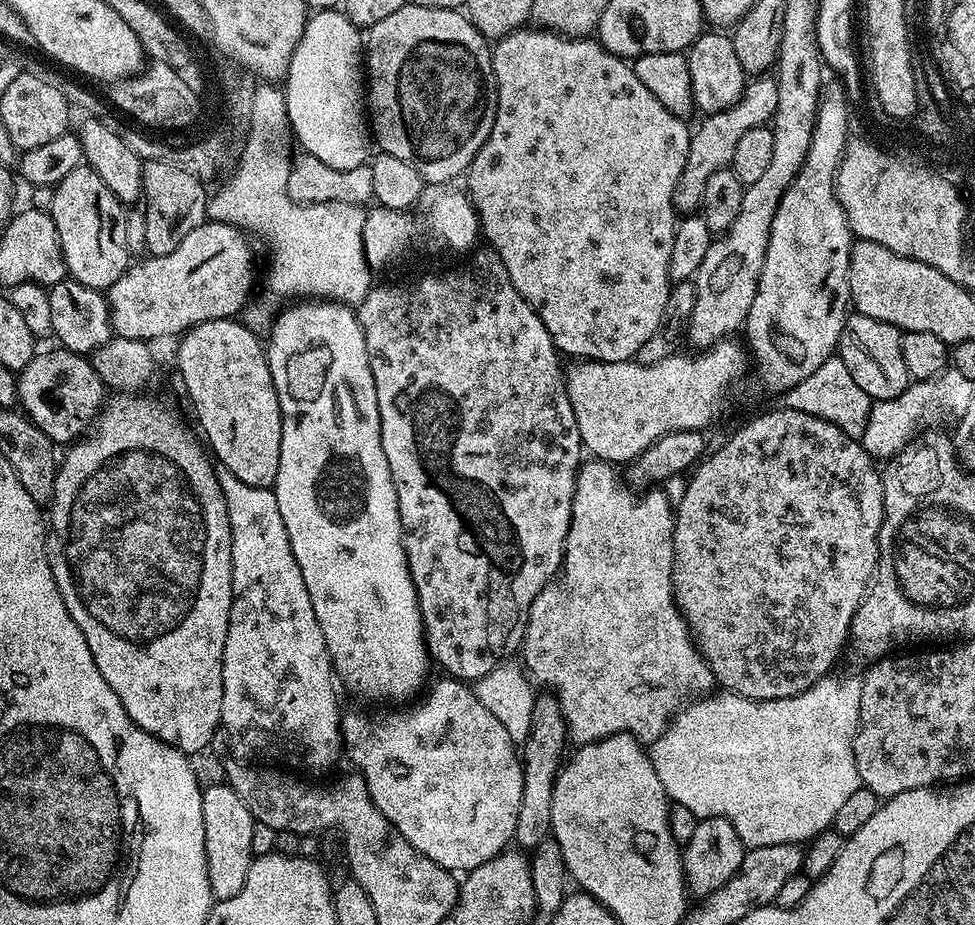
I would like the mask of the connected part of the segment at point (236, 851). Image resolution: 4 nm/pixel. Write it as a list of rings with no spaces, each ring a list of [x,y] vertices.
[[[226,782],[212,784],[202,791],[202,826],[206,830],[206,870],[210,878],[213,901],[234,898],[250,874],[254,859],[250,840],[254,838],[256,821],[250,810],[242,803],[242,798]]]

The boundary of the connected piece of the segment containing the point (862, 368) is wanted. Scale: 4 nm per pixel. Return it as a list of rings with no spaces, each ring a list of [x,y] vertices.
[[[853,311],[844,323],[838,355],[850,370],[851,377],[873,402],[898,398],[898,394],[909,386],[910,377],[902,358],[902,333],[890,326],[890,322],[878,322],[878,318],[866,318],[866,314]]]

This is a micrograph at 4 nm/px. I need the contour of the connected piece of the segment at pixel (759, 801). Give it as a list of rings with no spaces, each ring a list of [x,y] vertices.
[[[829,674],[821,678],[814,687],[798,694],[794,698],[778,698],[777,700],[751,700],[737,696],[735,692],[721,691],[721,696],[708,694],[703,698],[693,699],[684,705],[672,717],[668,728],[656,741],[650,745],[650,755],[654,774],[658,774],[658,782],[662,782],[662,790],[666,790],[672,804],[681,804],[698,818],[726,818],[736,828],[738,838],[744,843],[745,849],[758,846],[778,846],[779,844],[803,845],[810,842],[820,832],[827,832],[832,828],[834,814],[844,805],[862,785],[858,766],[854,762],[854,738],[860,725],[860,703],[862,702],[862,679],[856,676],[836,676]]]

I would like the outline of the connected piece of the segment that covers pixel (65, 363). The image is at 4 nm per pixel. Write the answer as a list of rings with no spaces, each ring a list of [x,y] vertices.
[[[62,347],[55,351],[41,351],[19,372],[16,399],[24,415],[40,427],[56,446],[68,446],[93,427],[106,403],[106,389],[87,355]]]

